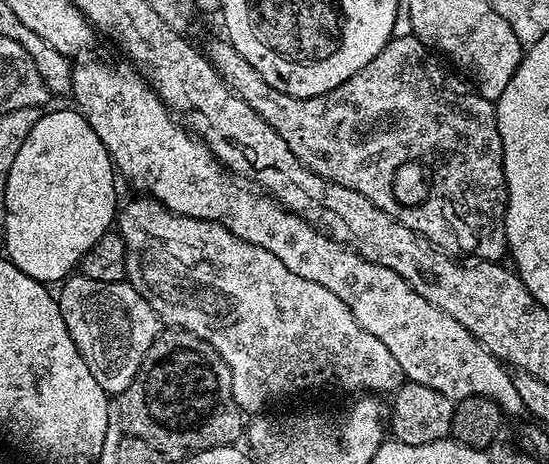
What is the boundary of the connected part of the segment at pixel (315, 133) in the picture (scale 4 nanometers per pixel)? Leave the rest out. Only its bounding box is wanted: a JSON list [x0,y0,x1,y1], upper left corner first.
[204,36,507,263]

